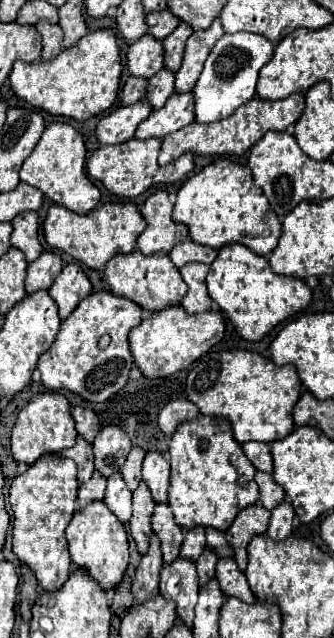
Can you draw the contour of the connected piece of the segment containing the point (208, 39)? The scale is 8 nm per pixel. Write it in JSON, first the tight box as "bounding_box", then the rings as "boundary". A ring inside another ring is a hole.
{"bounding_box":[174,19,224,93],"boundary":[[[216,19],[208,29],[204,31],[194,31],[190,35],[190,39],[186,41],[186,51],[184,51],[184,59],[182,65],[176,73],[176,81],[174,81],[174,93],[190,93],[202,67],[204,61],[210,53],[210,49],[214,47],[214,43],[224,35],[224,29],[220,25],[220,21]]]}

